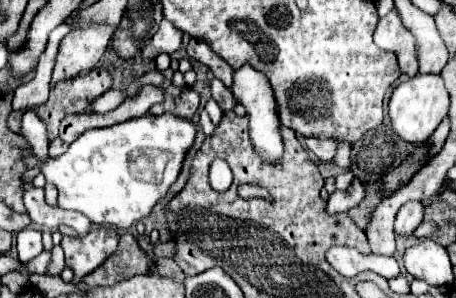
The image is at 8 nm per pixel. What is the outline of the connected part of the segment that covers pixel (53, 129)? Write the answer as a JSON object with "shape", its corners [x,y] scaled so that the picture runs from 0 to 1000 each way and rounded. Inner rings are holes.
{"shape":[[[228,228],[197,235],[193,248],[180,248],[162,268],[127,275],[110,302],[105,342],[75,369],[88,396],[101,396],[107,480],[127,460],[132,409],[140,389],[193,376],[193,356],[241,295],[246,255]]]}

